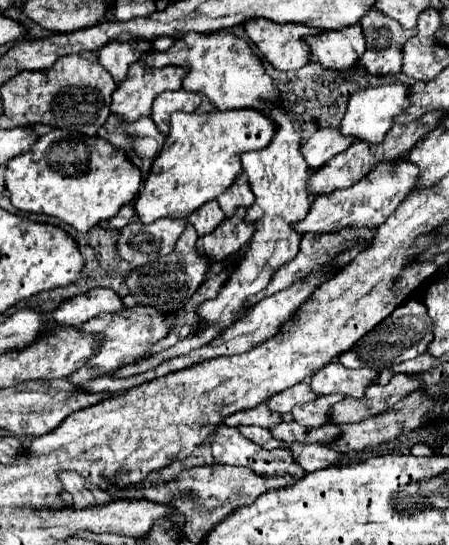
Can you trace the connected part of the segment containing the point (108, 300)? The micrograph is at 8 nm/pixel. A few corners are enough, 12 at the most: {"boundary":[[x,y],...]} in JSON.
{"boundary":[[113,289],[65,299],[55,323],[81,327],[91,317],[123,309]]}

